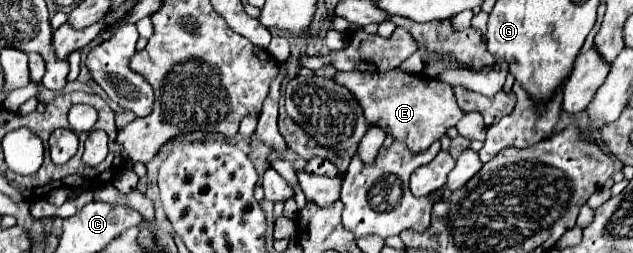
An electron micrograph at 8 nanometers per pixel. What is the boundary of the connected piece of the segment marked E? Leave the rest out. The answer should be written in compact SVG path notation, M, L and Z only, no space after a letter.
M400 68L390 72L336 72L332 80L354 94L364 110L368 126L380 126L386 136L390 136L394 142L406 144L412 154L424 152L434 140L440 140L446 130L456 126L466 114L458 106L450 84L422 74L410 74Z

